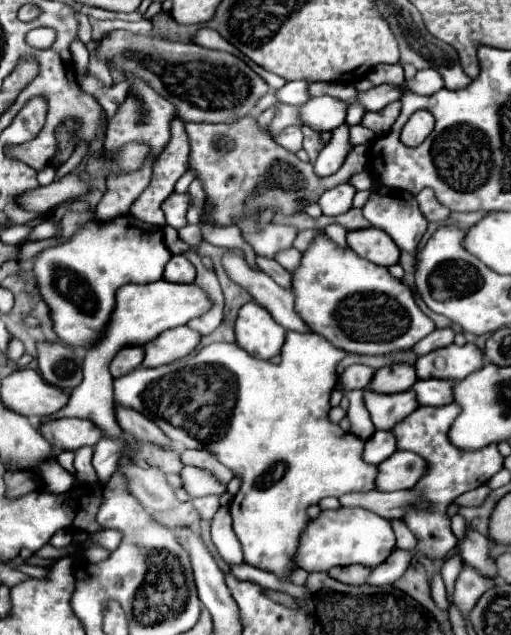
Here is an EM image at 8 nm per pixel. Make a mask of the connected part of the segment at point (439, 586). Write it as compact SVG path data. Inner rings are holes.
M439 573L433 575L433 581L431 581L431 595L435 599L435 603L441 607L441 609L447 609L447 597L445 597L445 583L441 579Z

